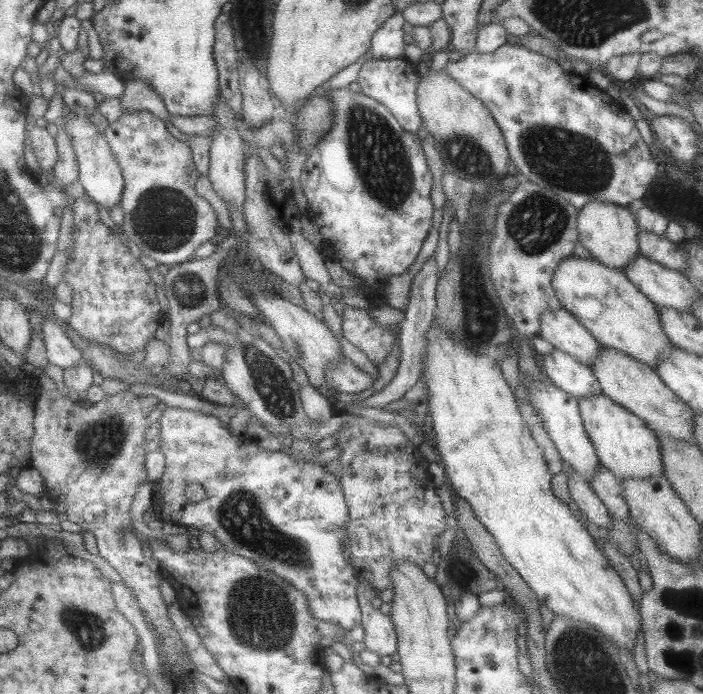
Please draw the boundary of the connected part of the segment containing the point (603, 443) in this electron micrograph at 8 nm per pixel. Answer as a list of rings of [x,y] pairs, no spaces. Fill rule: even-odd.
[[[603,393],[578,399],[580,416],[590,441],[596,449],[599,462],[607,467],[620,481],[626,478],[652,479],[665,476],[660,441],[656,433],[648,428],[645,420],[628,412]]]

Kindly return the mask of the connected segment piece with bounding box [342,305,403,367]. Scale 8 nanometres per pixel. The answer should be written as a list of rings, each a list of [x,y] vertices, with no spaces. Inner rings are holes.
[[[350,305],[345,306],[342,318],[344,336],[361,349],[376,367],[394,354],[398,334],[403,332],[402,326],[382,325],[372,318],[370,308],[361,310]]]

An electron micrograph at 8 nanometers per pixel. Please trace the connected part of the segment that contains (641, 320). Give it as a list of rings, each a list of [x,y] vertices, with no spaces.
[[[572,254],[564,258],[552,275],[552,287],[562,308],[572,313],[603,346],[624,351],[637,361],[656,369],[664,352],[670,348],[655,305],[624,272],[609,268],[596,258],[580,258]]]

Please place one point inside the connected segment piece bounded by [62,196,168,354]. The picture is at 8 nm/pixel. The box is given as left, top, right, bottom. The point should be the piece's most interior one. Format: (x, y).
(116, 302)

